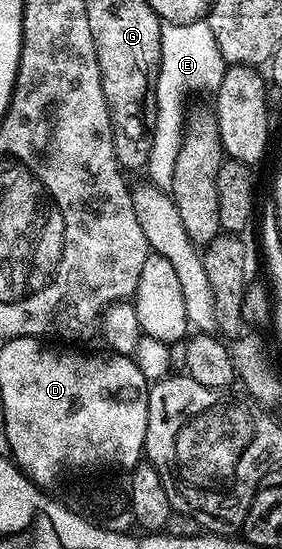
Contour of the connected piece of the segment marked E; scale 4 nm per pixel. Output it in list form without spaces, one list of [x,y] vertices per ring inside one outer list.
[[[165,23],[160,29],[160,72],[156,74],[156,127],[152,130],[152,152],[148,158],[146,175],[149,175],[151,186],[168,189],[174,181],[174,167],[178,165],[178,155],[184,145],[186,136],[186,119],[184,121],[184,106],[188,103],[188,95],[195,91],[215,93],[222,85],[222,77],[226,64],[218,45],[214,41],[214,33],[209,25],[185,26],[184,24]]]

